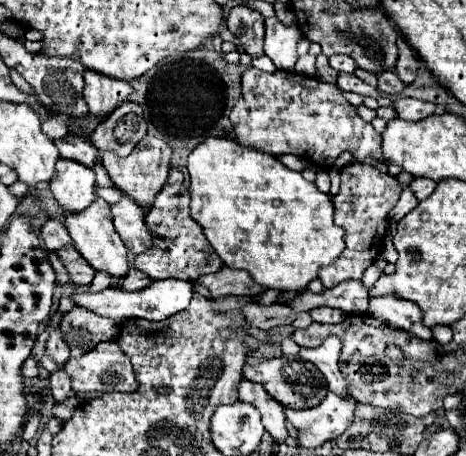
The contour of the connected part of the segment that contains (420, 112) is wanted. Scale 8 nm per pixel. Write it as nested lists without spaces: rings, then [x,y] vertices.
[[[398,97],[394,101],[394,109],[400,119],[420,121],[420,119],[426,119],[428,115],[432,115],[436,111],[436,105],[426,103],[426,101],[418,101],[418,99],[410,99],[410,97]]]

